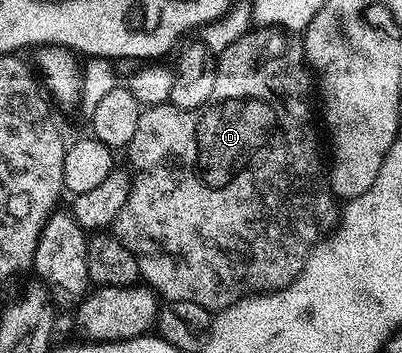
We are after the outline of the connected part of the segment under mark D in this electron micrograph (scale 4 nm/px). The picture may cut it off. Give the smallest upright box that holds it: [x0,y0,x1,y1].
[112,26,328,312]

